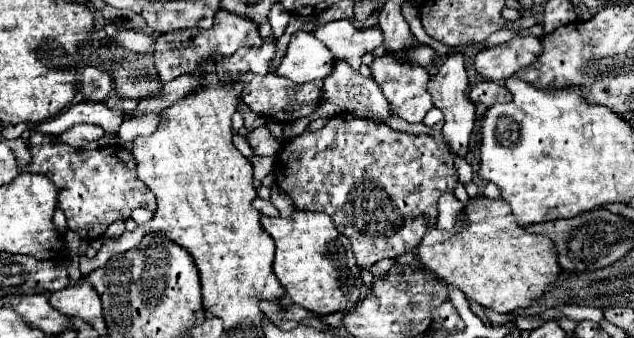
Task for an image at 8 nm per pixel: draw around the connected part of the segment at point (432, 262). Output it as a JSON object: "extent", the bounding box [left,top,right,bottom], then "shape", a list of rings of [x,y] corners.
{"extent":[412,197,560,313],"shape":[[[476,197],[476,205],[474,199],[470,199],[460,215],[464,215],[464,221],[456,219],[454,229],[442,231],[436,225],[432,225],[430,231],[424,235],[422,243],[414,247],[412,253],[434,275],[444,279],[448,285],[454,285],[460,291],[464,291],[464,295],[470,301],[476,301],[478,305],[498,313],[510,313],[518,307],[528,307],[532,299],[538,299],[542,293],[550,289],[552,283],[556,283],[560,265],[556,261],[556,249],[552,241],[544,235],[530,235],[520,225],[516,225],[504,199]]]}

